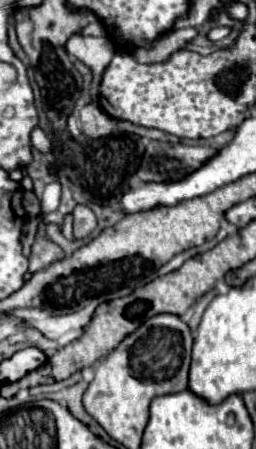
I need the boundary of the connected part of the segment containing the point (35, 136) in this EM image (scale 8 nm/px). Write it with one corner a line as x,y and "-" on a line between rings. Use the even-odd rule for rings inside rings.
36,128
34,132
32,132
32,146
34,148
38,148
40,152
52,152
52,140
40,130
40,128

